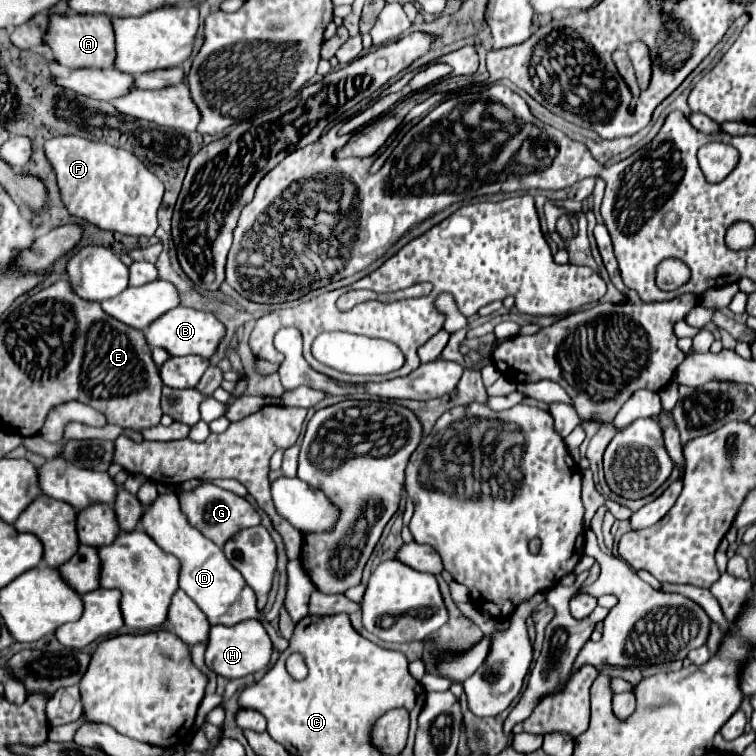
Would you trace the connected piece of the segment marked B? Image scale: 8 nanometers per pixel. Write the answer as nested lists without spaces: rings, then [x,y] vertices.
[[[172,308],[172,312],[166,312],[164,316],[156,318],[146,330],[144,336],[148,340],[148,346],[152,348],[164,348],[172,356],[186,356],[186,354],[198,354],[204,358],[210,358],[216,352],[216,346],[220,338],[224,336],[224,324],[216,320],[214,314],[194,310],[194,308]]]

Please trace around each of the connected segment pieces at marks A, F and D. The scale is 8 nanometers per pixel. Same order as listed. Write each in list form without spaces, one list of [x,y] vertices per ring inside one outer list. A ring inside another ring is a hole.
[[[50,14],[44,44],[50,46],[54,62],[68,68],[112,68],[116,56],[112,22],[104,14]]]
[[[58,136],[46,140],[44,154],[56,172],[60,198],[72,216],[100,230],[126,236],[154,236],[164,184],[132,152],[78,136]]]
[[[174,492],[160,494],[142,514],[142,530],[168,554],[174,554],[180,560],[180,588],[198,604],[198,608],[206,614],[210,624],[234,626],[236,622],[258,618],[256,596],[244,578],[232,564],[228,564],[222,548],[212,544],[200,530],[196,530],[184,512],[180,510],[178,496]]]

